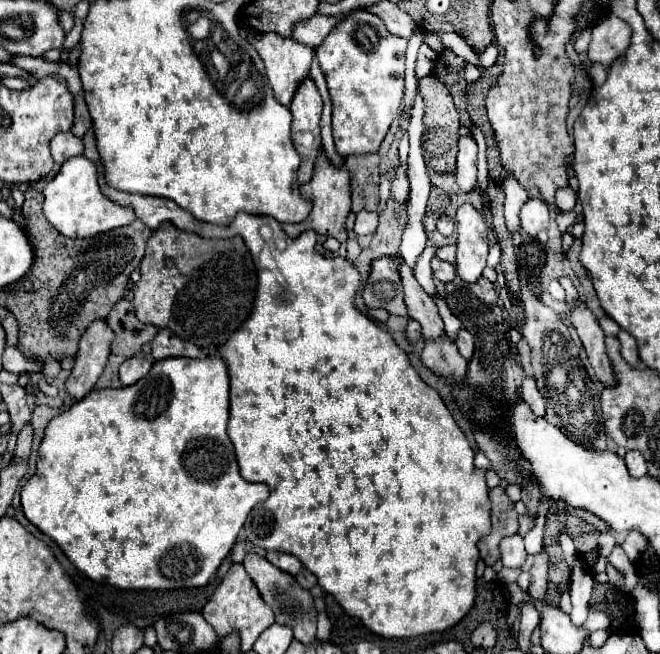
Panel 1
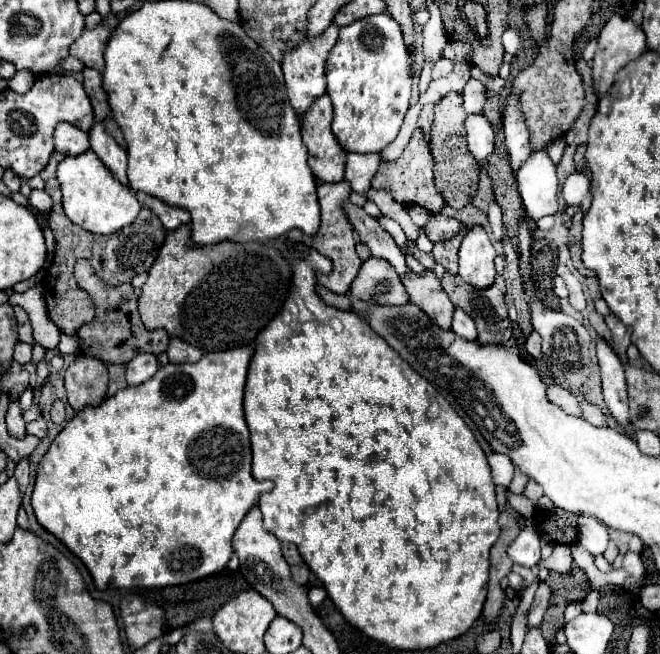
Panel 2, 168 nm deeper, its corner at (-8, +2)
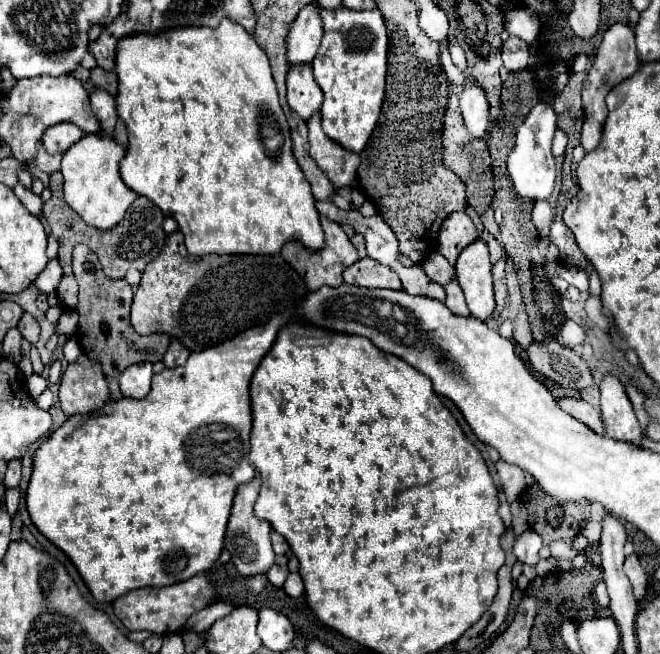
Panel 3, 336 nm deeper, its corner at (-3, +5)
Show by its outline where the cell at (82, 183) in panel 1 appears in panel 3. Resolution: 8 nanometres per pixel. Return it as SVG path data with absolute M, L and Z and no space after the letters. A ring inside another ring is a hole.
M84 135L66 151L60 169L64 175L64 199L88 225L98 229L114 227L118 221L122 221L126 209L138 197L132 189L126 187L118 171L124 153L126 149L122 145L102 135Z

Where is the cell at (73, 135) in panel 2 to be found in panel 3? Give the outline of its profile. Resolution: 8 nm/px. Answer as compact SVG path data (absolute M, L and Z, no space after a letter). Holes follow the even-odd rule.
M58 123L44 131L42 145L48 155L56 155L56 153L66 153L68 147L82 137L84 137L84 131L74 123Z

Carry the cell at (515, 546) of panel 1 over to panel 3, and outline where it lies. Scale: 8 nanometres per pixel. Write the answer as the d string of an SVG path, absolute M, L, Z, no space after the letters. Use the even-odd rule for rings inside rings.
M528 529L528 531L524 531L522 535L516 537L516 543L514 543L514 555L518 557L520 563L536 565L538 559L540 559L540 555L538 555L540 547L542 547L540 535L538 535L536 531Z

